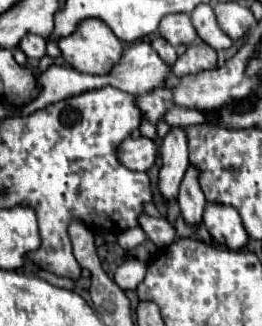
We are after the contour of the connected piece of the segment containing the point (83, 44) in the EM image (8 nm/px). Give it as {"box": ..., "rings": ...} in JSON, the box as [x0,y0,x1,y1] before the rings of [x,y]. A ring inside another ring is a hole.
{"box":[58,19,124,75],"rings":[[[86,19],[72,35],[58,39],[58,47],[66,63],[90,75],[108,75],[124,51],[112,29],[100,19]]]}

